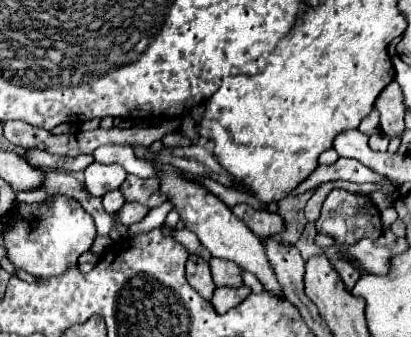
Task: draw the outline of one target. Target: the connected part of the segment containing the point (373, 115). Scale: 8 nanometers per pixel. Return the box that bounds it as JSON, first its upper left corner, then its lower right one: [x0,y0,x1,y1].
[358,108,380,135]

